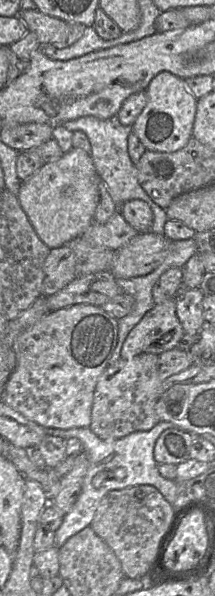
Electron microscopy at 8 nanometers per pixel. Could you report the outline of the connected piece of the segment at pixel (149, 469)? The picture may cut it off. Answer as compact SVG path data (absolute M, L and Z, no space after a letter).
M159 422L148 431L134 432L119 439L102 440L90 428L72 428L68 430L44 428L47 435L63 440L78 439L87 457L88 467L81 492L72 507L64 515L63 522L55 531L55 545L60 548L70 537L91 525L102 498L113 490L135 485L151 485L173 506L177 494L177 482L161 476L154 459L154 446L161 433L176 427L172 422Z

